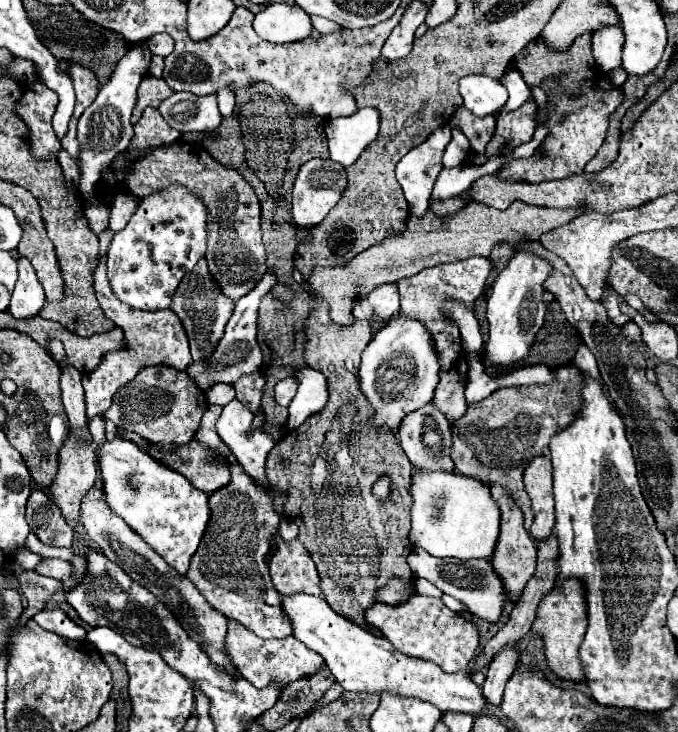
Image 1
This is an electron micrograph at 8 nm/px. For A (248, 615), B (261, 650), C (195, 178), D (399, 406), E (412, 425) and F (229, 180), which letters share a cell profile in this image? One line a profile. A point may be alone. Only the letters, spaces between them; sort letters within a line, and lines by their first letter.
A
B
C F
D
E

